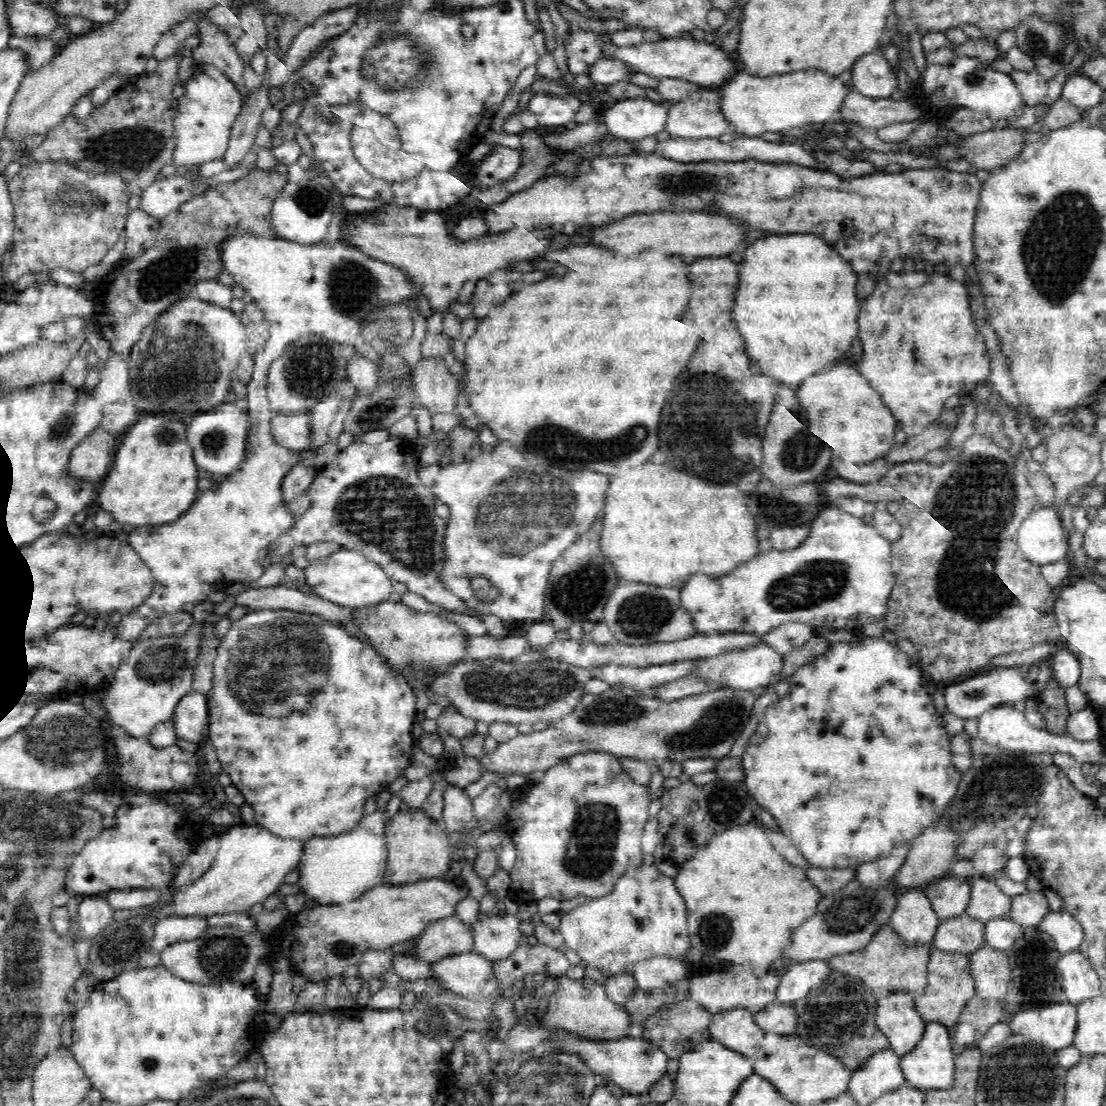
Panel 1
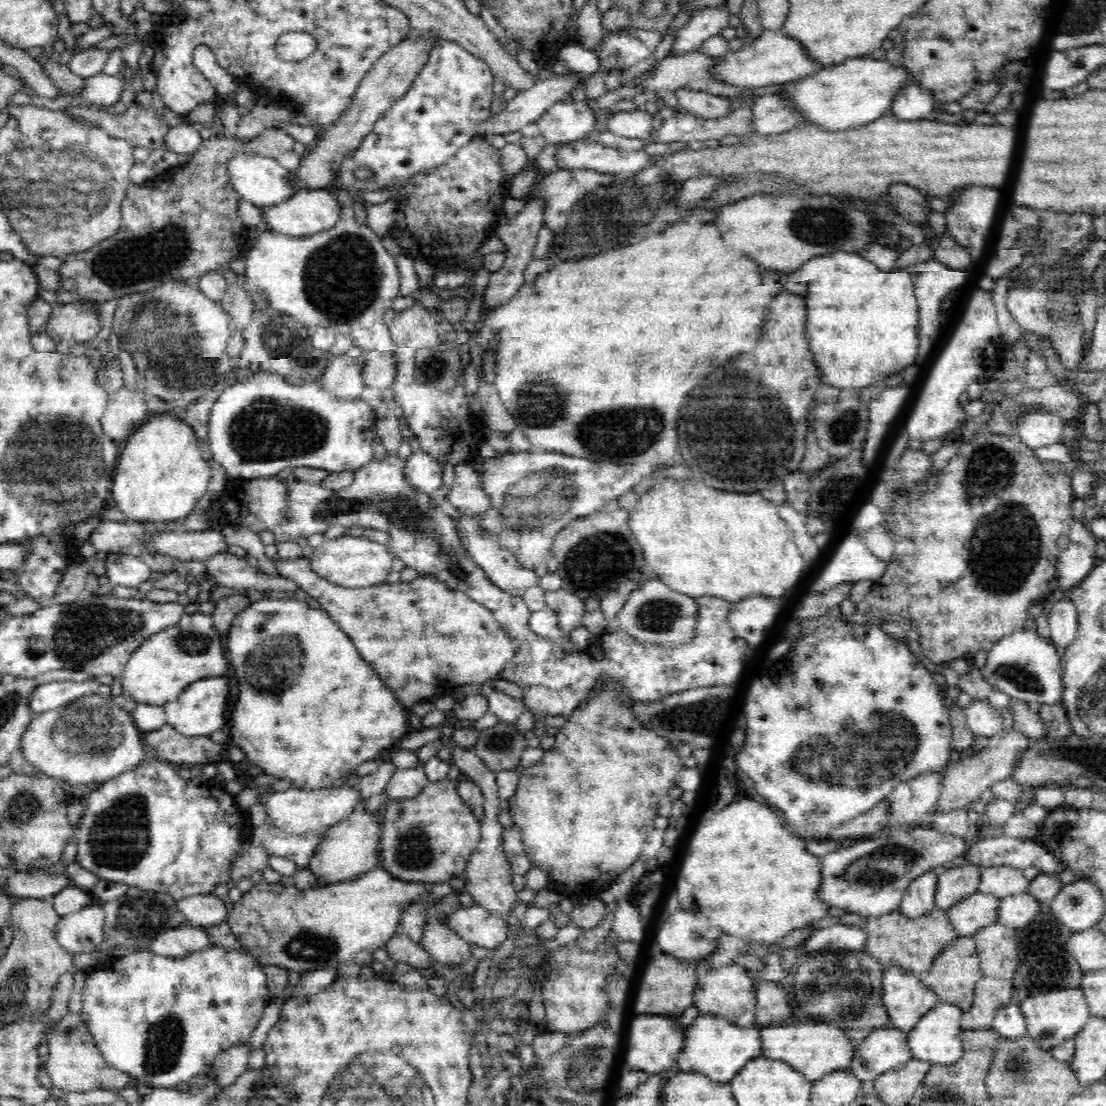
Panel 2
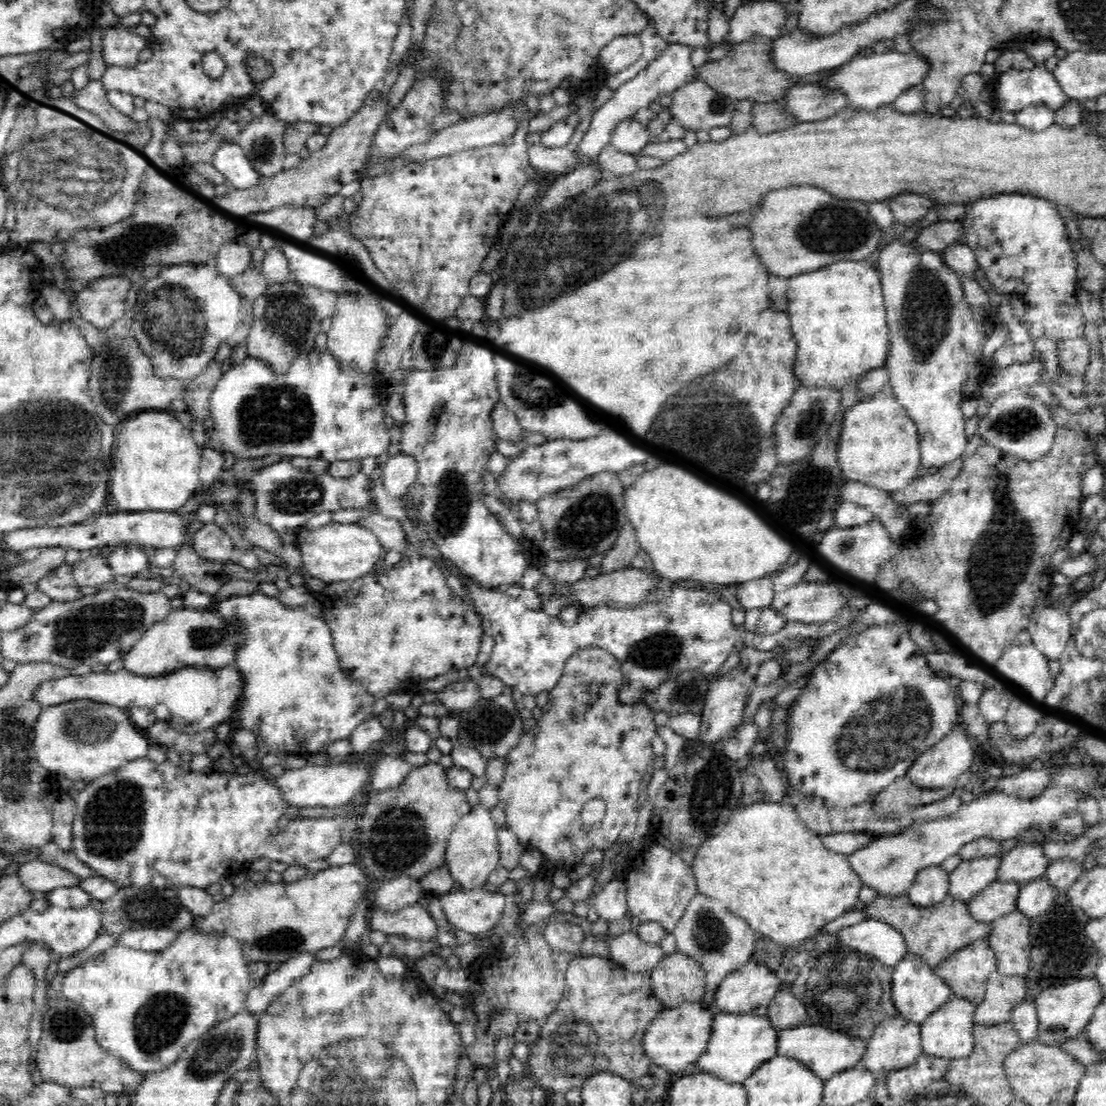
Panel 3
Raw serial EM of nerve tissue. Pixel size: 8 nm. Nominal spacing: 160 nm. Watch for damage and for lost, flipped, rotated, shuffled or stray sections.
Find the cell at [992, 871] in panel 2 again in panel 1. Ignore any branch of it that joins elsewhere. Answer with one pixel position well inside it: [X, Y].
[988, 903]

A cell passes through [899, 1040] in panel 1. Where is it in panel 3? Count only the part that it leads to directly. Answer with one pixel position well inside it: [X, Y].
[917, 992]

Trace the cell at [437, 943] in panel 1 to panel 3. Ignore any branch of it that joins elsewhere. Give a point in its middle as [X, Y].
[475, 911]

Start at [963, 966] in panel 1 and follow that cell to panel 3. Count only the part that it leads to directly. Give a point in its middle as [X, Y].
[967, 970]

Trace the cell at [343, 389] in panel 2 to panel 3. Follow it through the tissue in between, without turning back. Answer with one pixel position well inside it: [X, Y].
[358, 328]

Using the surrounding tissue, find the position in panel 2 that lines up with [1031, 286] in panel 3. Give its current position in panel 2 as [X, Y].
[1023, 271]

